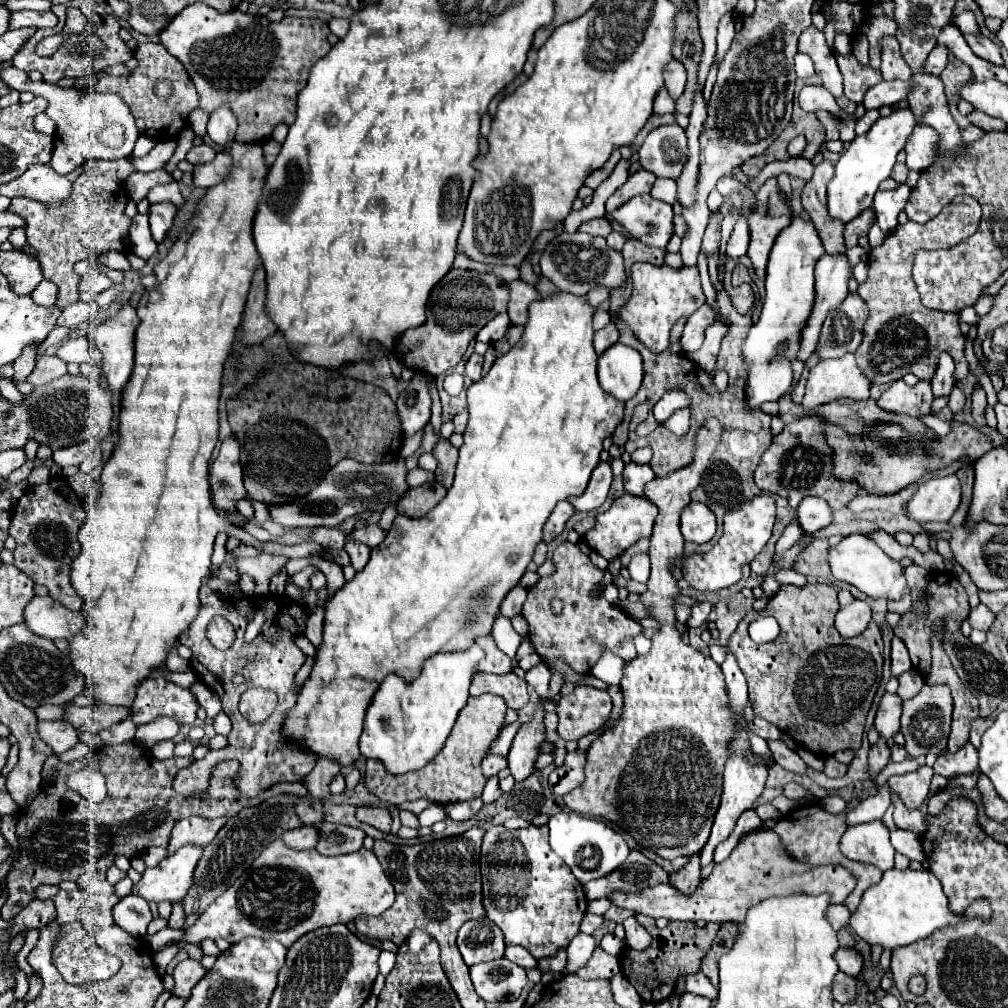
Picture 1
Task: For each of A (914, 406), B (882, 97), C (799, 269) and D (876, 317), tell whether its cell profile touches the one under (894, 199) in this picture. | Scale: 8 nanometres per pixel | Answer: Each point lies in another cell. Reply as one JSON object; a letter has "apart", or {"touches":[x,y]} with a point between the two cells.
{"A":"apart","B":"apart","C":"apart","D":{"touches":[893,229]}}

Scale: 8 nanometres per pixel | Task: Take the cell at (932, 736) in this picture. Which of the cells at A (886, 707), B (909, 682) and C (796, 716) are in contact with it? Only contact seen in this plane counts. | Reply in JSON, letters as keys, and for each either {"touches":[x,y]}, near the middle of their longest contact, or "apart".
{"A":{"touches":[900,715]},"B":{"touches":[915,694]},"C":"apart"}

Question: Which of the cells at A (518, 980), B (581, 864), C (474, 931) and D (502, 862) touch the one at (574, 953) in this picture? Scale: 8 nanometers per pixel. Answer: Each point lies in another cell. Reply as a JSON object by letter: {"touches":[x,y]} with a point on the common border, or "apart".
{"A":"apart","B":"apart","C":"apart","D":{"touches":[571,939]}}

